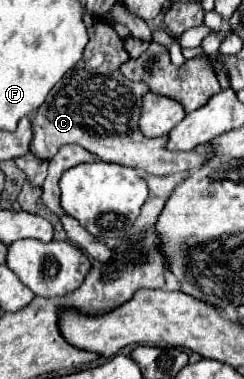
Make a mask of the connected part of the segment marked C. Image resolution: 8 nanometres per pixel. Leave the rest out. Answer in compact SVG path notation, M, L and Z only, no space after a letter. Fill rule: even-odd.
M84 18L84 22L90 34L86 54L78 62L78 68L70 70L50 90L42 108L36 110L36 128L34 128L34 140L30 144L30 152L34 156L50 160L62 146L80 144L100 160L134 166L138 170L156 176L194 170L206 164L212 156L208 144L200 144L192 150L178 152L166 148L168 136L146 138L142 134L140 112L142 112L142 98L148 92L148 88L142 82L126 80L118 72L120 64L124 64L130 58L128 52L124 50L124 40L116 34L116 30L110 24L102 20Z

